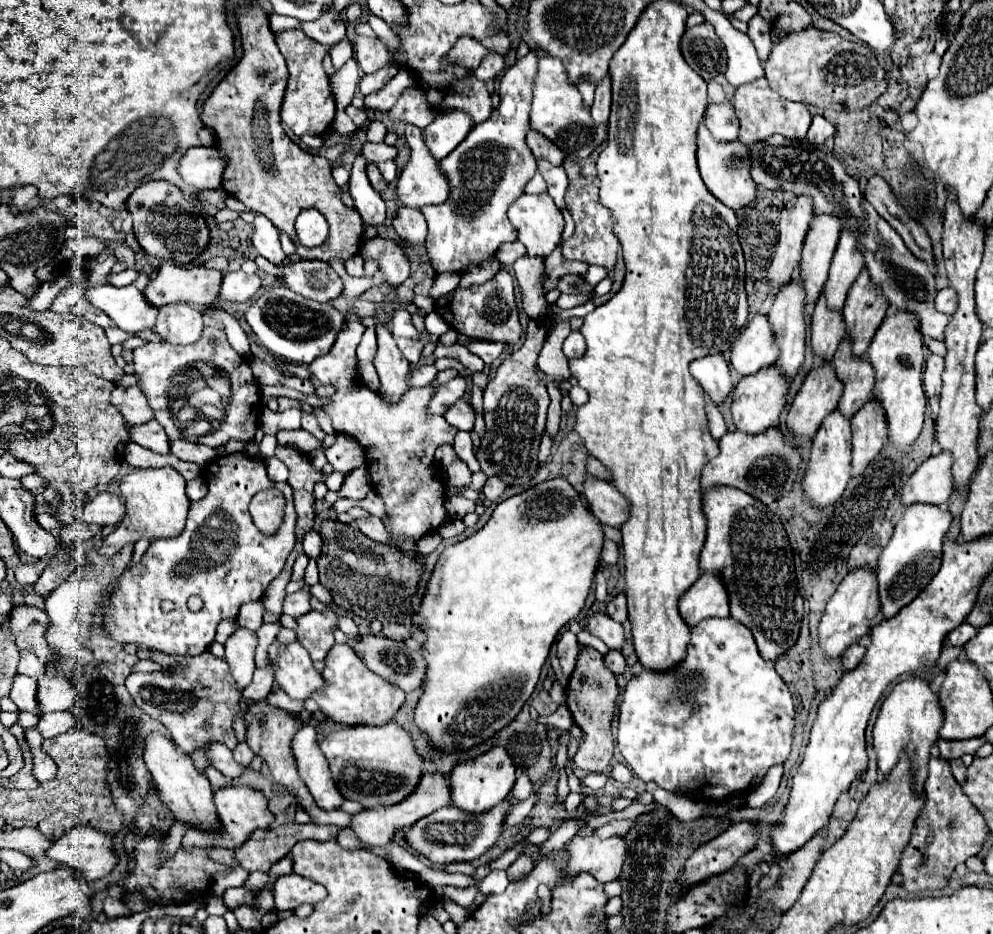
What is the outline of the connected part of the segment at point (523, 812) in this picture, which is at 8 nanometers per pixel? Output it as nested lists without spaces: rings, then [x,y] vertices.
[[[533,794],[531,797],[521,802],[519,805],[514,806],[510,812],[508,812],[508,818],[504,822],[504,828],[510,828],[510,826],[518,826],[524,818],[530,815],[535,803],[537,802],[537,797]]]

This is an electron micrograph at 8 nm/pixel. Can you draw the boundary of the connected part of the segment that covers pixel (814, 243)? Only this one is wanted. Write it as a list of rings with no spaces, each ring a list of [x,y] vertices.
[[[832,214],[816,216],[810,222],[810,230],[804,238],[802,260],[798,268],[798,276],[802,278],[806,290],[806,302],[816,302],[824,288],[840,230],[842,224]]]

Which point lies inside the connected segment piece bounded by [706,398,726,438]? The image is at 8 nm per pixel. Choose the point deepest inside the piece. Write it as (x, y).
(717, 427)

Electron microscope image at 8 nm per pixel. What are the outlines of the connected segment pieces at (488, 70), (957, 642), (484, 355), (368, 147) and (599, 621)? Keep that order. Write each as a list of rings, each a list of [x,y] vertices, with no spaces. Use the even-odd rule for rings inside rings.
[[[488,52],[488,56],[482,60],[482,64],[476,68],[476,78],[482,82],[488,82],[504,72],[504,58],[500,54]]]
[[[964,622],[964,624],[960,624],[958,628],[954,628],[950,634],[948,634],[948,642],[952,644],[952,646],[958,646],[958,648],[962,648],[970,638],[974,638],[976,636],[976,628],[974,626],[970,626],[968,622]]]
[[[474,340],[474,342],[470,342],[468,350],[474,352],[476,356],[480,356],[490,366],[502,354],[504,344],[500,344],[500,342],[486,342],[486,340]]]
[[[366,142],[364,148],[362,148],[362,152],[364,152],[364,156],[366,156],[368,162],[394,160],[396,154],[398,154],[396,146],[388,146],[388,144],[384,144],[384,142],[380,142],[380,144],[370,144],[370,142]]]
[[[602,612],[590,616],[586,628],[592,636],[598,636],[610,650],[622,650],[622,646],[626,642],[626,634],[624,634],[622,624],[616,624],[614,620],[610,620]]]

